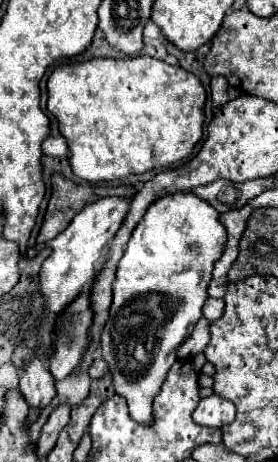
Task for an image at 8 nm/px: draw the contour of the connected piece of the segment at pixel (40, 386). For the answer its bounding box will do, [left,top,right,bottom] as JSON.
[20,357,56,407]

